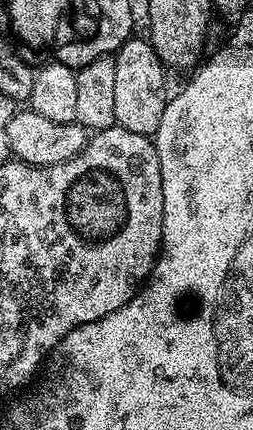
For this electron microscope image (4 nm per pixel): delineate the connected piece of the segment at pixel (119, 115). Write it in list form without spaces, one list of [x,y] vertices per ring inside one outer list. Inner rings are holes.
[[[131,38],[126,40],[113,53],[116,66],[116,124],[124,130],[132,130],[132,134],[153,137],[160,126],[160,118],[164,118],[164,110],[168,103],[166,92],[167,69],[164,67],[149,39]]]

